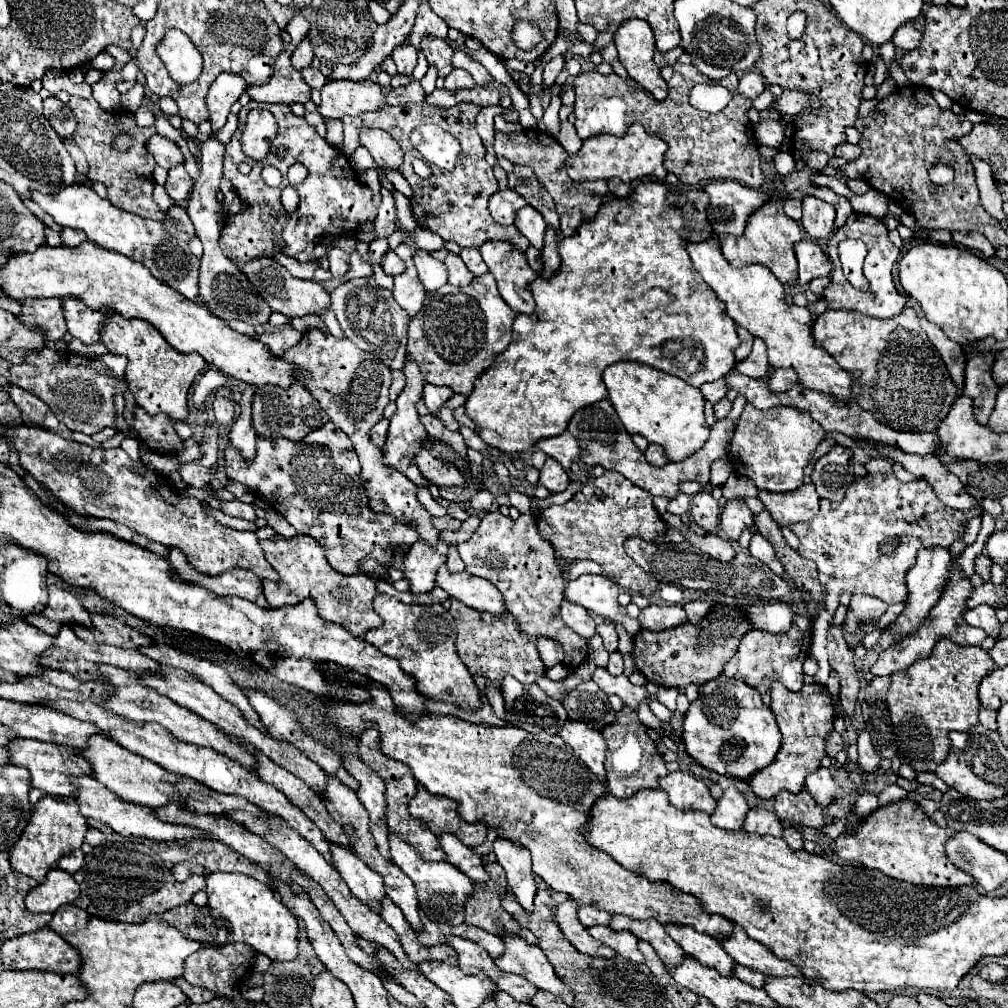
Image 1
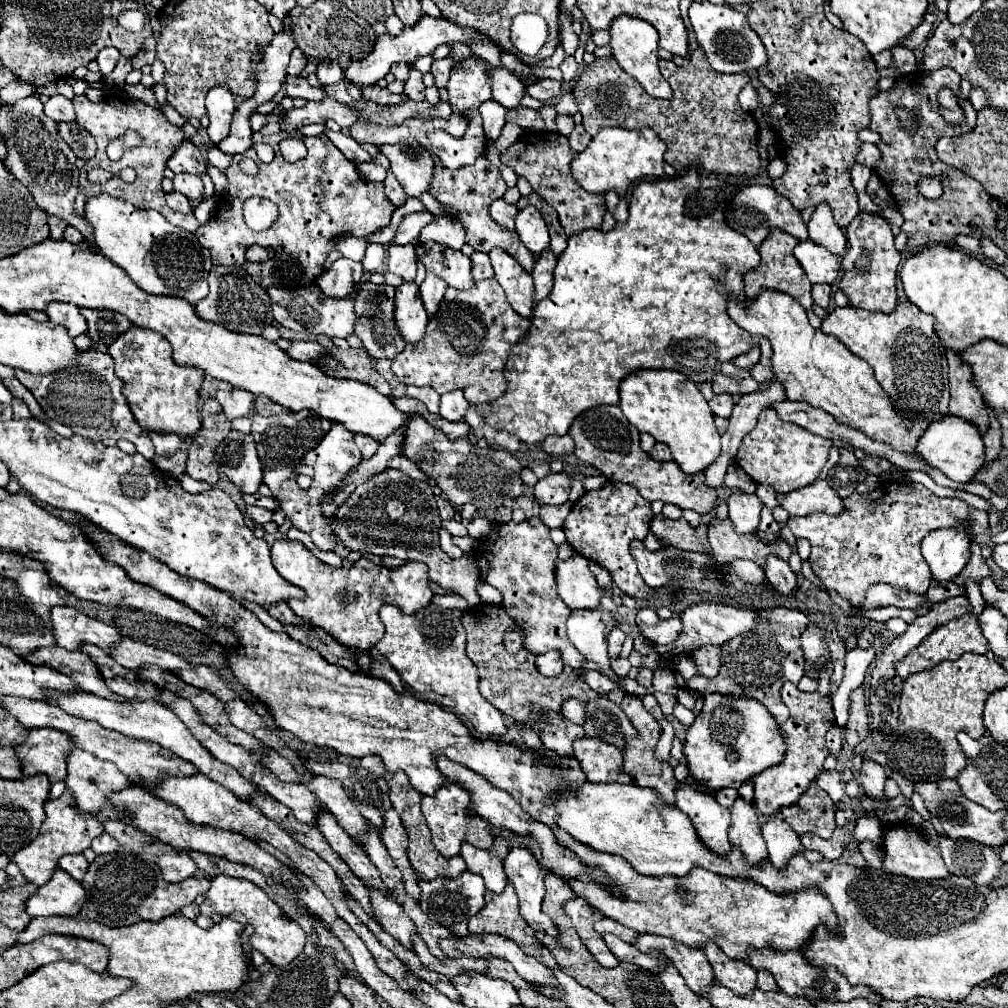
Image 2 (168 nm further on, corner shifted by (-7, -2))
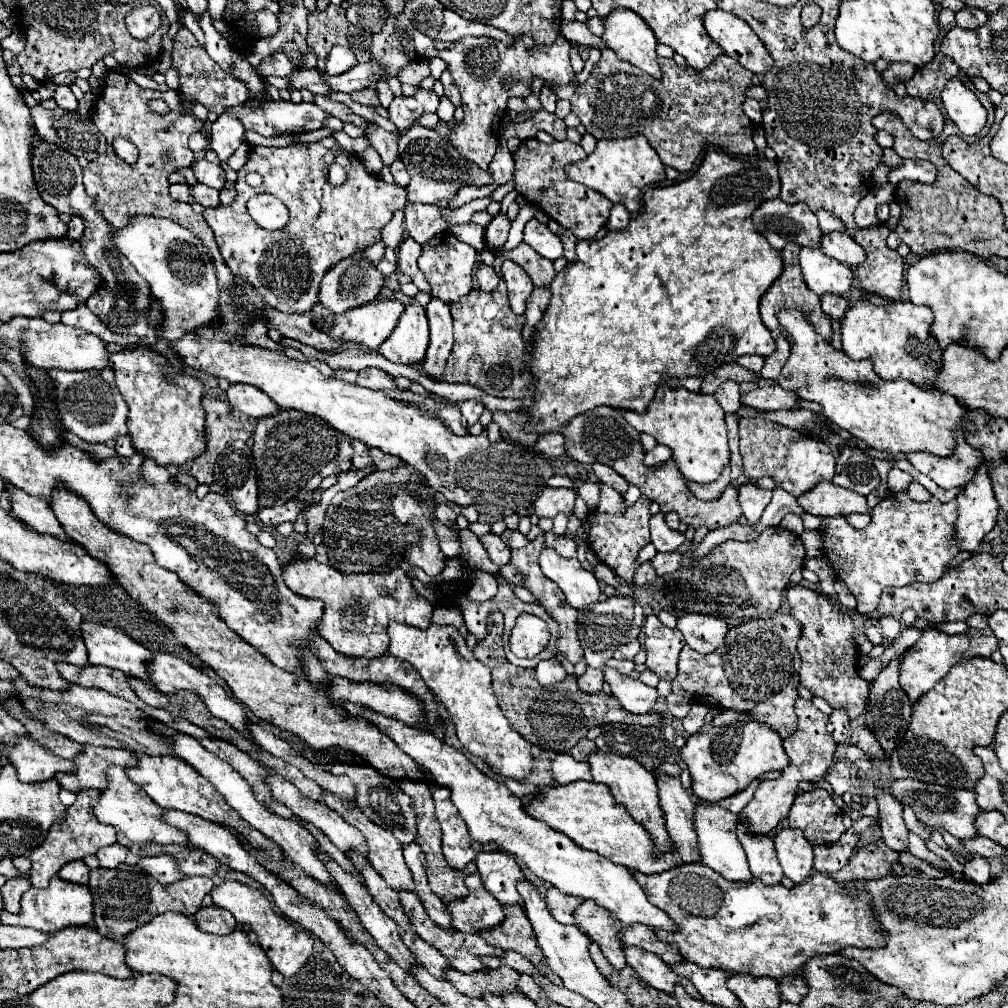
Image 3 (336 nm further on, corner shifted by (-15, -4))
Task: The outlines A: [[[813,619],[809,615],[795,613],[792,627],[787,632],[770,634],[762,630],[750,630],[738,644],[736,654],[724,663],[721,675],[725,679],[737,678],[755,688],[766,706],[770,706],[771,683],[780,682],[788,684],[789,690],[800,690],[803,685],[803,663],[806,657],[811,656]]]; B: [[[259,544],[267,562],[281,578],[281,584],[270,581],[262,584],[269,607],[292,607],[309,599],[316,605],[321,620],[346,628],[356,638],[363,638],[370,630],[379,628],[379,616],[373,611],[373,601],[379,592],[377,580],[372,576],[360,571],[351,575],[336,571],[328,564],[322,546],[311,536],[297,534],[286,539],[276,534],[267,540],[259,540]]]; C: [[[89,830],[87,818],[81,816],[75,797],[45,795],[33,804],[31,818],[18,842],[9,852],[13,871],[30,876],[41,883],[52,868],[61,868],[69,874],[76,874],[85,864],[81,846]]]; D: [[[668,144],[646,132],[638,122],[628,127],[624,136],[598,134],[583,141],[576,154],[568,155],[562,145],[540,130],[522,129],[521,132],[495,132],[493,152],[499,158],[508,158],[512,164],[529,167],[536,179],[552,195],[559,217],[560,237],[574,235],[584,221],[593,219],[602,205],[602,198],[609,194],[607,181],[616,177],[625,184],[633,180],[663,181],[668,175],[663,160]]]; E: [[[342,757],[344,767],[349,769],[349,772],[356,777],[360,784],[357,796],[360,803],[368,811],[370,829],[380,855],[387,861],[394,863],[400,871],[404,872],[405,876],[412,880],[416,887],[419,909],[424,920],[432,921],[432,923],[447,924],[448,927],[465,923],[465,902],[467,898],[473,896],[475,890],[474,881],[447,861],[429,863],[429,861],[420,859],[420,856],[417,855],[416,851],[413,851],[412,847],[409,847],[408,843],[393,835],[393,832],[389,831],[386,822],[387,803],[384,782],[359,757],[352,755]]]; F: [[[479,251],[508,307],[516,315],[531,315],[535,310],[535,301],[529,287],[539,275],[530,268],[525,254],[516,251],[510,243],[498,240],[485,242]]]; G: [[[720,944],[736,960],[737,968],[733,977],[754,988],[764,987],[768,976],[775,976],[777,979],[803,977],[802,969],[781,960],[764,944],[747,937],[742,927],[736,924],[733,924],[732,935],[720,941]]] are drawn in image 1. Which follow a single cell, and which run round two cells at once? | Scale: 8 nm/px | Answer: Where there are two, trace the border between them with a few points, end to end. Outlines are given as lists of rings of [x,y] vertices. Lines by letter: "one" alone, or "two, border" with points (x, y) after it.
A: one
B: one
C: two, border (79, 849), (65, 852), (56, 861), (57, 866)
D: two, border (569, 155), (564, 166), (573, 179), (583, 181), (601, 178), (606, 181)
E: two, border (389, 831), (388, 844), (392, 862)
F: one
G: two, border (737, 964), (740, 963), (748, 968), (756, 969), (767, 976)

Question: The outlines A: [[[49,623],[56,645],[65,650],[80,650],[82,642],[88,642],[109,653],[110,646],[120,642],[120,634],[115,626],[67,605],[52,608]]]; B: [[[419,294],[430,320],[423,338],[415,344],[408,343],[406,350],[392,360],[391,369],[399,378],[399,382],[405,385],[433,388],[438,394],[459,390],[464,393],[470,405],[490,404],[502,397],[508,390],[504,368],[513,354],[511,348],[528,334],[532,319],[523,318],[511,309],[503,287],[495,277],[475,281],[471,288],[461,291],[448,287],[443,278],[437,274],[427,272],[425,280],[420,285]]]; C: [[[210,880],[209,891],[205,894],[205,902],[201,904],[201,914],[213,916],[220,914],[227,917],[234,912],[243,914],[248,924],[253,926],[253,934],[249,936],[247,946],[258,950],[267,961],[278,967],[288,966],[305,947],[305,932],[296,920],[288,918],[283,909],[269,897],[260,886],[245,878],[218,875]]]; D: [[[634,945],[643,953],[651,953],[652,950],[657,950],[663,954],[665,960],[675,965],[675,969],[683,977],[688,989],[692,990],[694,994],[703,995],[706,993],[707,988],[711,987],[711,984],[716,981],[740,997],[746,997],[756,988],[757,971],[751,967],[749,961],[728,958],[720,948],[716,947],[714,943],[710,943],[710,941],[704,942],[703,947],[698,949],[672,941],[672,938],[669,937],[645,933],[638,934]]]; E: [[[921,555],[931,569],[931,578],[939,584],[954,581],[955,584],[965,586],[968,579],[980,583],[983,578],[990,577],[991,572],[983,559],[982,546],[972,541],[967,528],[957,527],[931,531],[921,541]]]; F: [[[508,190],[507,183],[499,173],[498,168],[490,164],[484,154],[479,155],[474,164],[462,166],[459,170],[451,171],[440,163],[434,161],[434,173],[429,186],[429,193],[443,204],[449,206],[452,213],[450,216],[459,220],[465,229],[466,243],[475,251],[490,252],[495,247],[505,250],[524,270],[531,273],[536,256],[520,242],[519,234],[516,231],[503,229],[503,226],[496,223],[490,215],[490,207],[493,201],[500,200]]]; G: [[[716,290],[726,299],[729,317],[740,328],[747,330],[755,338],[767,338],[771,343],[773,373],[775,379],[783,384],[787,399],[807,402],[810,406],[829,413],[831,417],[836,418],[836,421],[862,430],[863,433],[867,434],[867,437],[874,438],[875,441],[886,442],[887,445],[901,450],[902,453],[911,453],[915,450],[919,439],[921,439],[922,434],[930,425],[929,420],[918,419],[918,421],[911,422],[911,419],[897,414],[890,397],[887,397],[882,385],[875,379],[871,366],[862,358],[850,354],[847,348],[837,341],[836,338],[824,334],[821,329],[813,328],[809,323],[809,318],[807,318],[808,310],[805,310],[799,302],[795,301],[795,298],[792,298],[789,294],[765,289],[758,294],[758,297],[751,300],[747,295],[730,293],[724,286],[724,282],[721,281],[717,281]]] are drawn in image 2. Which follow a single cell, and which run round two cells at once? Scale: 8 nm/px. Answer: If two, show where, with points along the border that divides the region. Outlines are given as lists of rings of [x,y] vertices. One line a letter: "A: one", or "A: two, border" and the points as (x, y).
A: one
B: two, border (447, 286), (437, 311), (430, 317)
C: one
D: two, border (699, 950), (712, 968), (715, 981)
E: two, border (972, 541), (969, 544), (970, 555), (968, 560), (954, 580)
F: one
G: one

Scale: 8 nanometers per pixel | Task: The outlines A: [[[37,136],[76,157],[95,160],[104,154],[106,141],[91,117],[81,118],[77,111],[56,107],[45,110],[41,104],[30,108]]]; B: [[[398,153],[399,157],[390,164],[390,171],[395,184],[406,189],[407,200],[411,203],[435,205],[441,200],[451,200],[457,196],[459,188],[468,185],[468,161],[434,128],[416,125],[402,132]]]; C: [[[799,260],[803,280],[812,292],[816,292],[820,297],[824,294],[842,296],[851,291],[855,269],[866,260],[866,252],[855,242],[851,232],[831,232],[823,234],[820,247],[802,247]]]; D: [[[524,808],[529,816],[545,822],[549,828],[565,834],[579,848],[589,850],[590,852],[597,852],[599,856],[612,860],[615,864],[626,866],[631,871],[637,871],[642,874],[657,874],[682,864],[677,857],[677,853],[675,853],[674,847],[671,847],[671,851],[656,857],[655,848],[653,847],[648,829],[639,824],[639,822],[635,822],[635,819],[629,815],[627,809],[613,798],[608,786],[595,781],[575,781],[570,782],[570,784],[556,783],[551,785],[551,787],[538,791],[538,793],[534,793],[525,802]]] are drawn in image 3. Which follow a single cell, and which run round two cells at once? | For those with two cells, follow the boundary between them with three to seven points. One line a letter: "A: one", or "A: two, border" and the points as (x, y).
A: one
B: two, border (397, 157), (404, 165), (409, 177), (406, 188)
C: two, border (820, 246), (820, 249), (826, 255), (848, 265), (854, 270)
D: one

